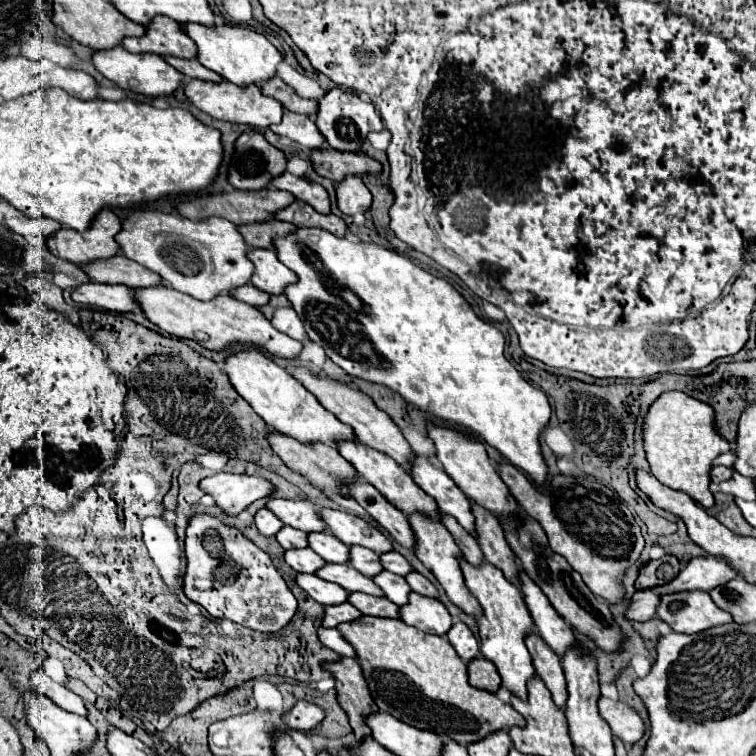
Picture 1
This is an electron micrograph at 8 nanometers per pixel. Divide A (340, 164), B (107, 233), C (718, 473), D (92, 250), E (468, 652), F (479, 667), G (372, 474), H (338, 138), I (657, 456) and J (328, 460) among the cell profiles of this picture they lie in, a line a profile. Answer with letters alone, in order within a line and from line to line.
A
B D
C
E
F
G
H
I
J

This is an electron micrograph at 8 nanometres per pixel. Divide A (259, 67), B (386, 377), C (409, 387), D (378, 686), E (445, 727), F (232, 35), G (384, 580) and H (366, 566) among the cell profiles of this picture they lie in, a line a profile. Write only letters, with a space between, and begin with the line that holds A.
A F
B C
D E
G
H

